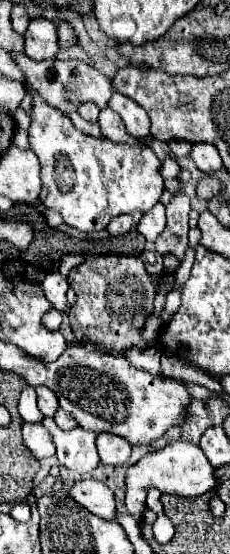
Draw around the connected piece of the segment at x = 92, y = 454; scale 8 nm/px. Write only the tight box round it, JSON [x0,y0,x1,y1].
[42,418,100,474]

